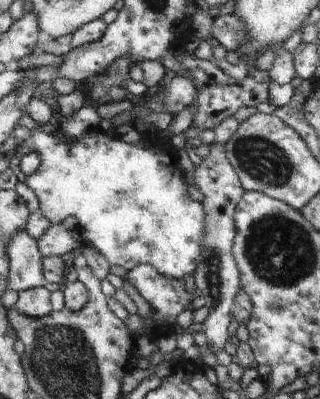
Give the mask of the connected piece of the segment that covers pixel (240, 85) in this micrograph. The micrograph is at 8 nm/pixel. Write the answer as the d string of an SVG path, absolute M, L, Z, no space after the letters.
M187 53L181 57L179 62L183 69L191 71L193 77L195 77L193 83L198 92L197 98L192 104L197 106L197 112L193 115L190 132L194 131L195 127L215 130L225 119L232 118L239 108L256 107L259 103L270 101L269 82L263 83L263 81L253 78L252 75L237 81L237 79L233 79L225 71L222 71L212 59L201 60Z

